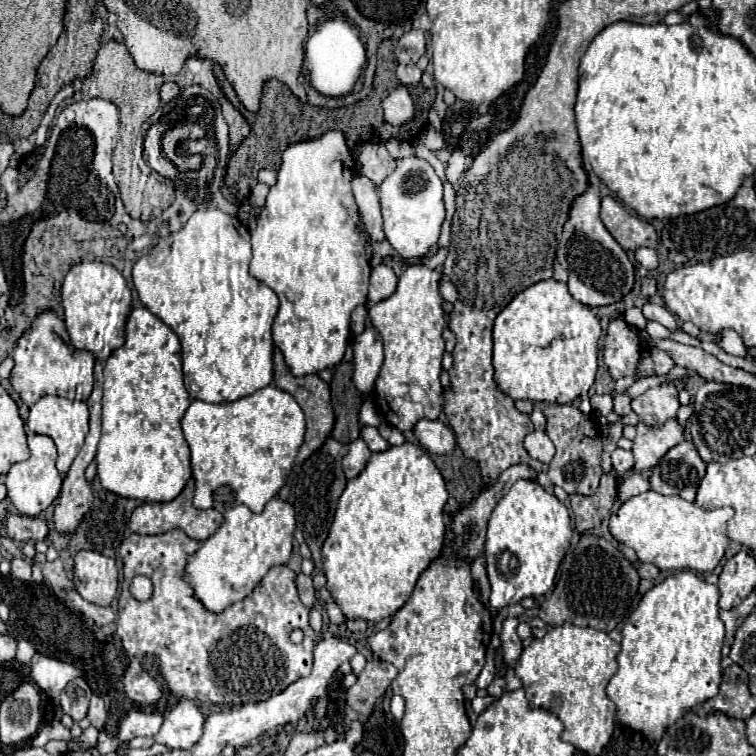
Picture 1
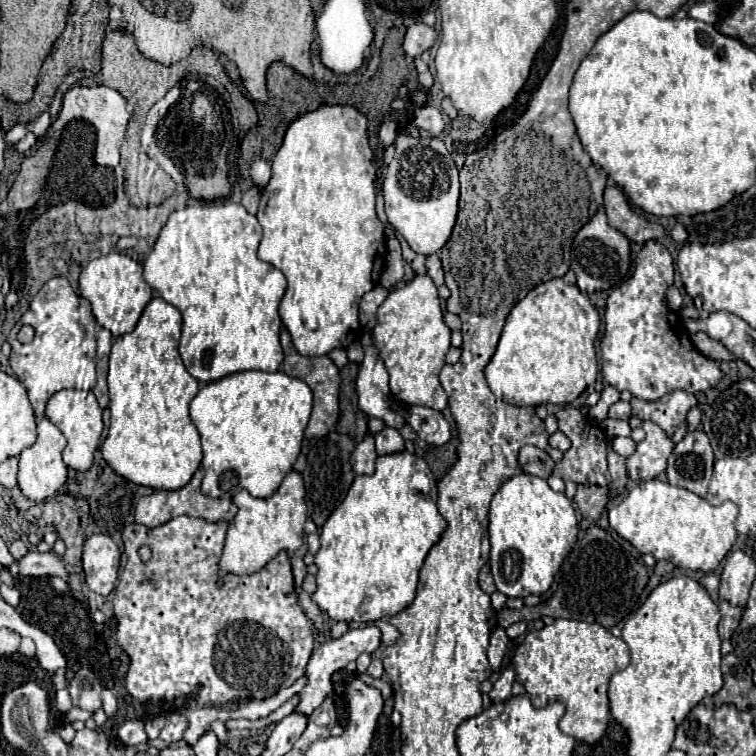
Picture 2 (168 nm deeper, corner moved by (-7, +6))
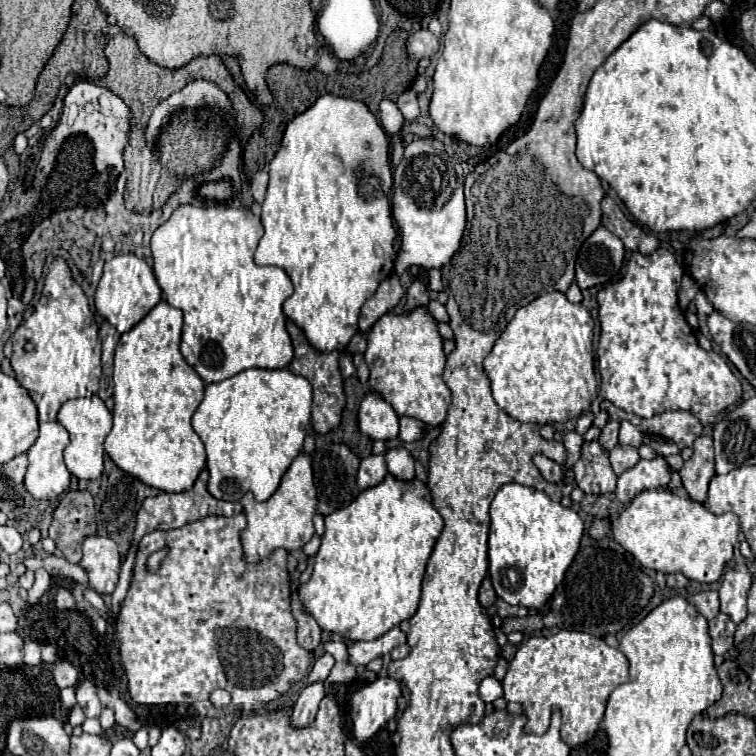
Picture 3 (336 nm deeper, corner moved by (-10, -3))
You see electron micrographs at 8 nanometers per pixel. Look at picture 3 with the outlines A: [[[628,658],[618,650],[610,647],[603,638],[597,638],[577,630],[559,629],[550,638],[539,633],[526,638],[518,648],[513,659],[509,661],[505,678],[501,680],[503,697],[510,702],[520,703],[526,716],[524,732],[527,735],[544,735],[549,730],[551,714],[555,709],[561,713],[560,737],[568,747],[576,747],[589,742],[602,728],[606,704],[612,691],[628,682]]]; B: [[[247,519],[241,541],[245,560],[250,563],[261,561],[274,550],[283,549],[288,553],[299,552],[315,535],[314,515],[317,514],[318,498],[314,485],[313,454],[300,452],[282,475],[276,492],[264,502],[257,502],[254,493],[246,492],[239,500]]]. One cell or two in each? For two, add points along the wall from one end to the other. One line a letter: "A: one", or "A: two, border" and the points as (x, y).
A: one
B: one

